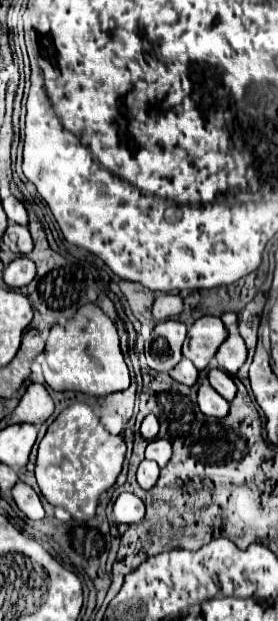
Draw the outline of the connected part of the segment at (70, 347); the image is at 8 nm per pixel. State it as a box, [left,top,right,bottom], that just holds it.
[36,303,130,397]

